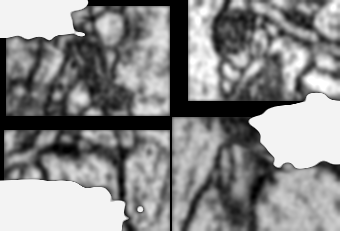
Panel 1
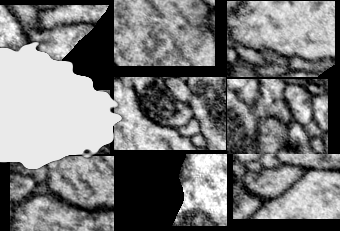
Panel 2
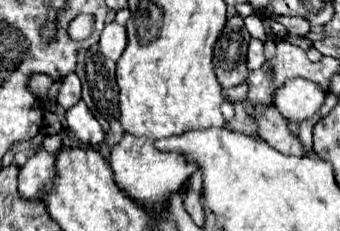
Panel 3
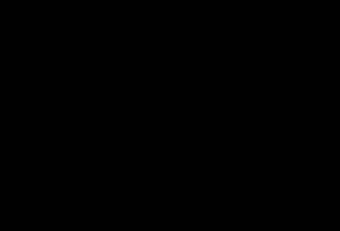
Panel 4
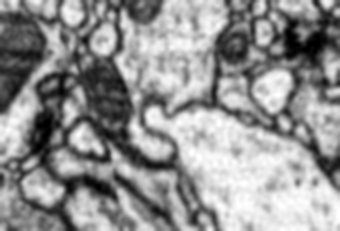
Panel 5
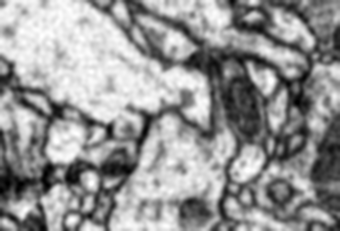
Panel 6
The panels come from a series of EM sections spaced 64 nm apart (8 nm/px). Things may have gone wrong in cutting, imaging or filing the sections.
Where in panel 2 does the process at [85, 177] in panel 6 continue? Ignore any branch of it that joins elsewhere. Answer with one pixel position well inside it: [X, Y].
[182, 91]

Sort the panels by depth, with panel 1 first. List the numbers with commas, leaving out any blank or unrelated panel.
1, 2, 3, 5, 6

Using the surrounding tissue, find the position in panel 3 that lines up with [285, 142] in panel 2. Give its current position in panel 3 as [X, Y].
[34, 97]

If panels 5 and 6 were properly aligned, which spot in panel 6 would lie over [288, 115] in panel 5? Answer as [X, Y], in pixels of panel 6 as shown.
[36, 117]

